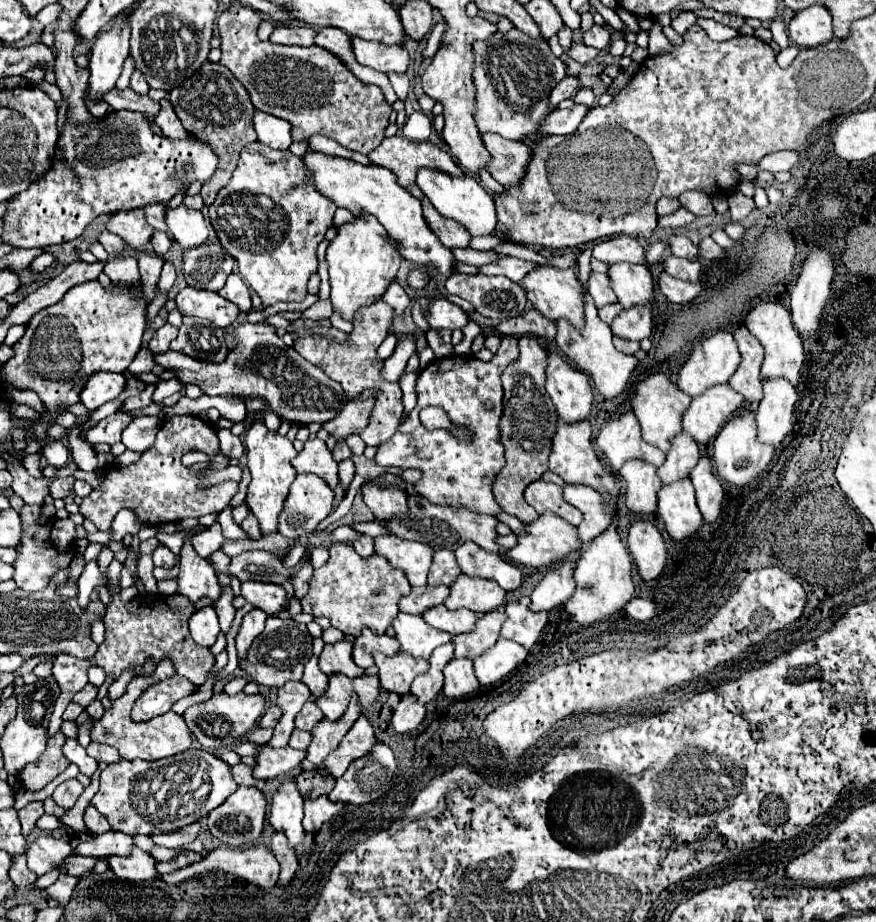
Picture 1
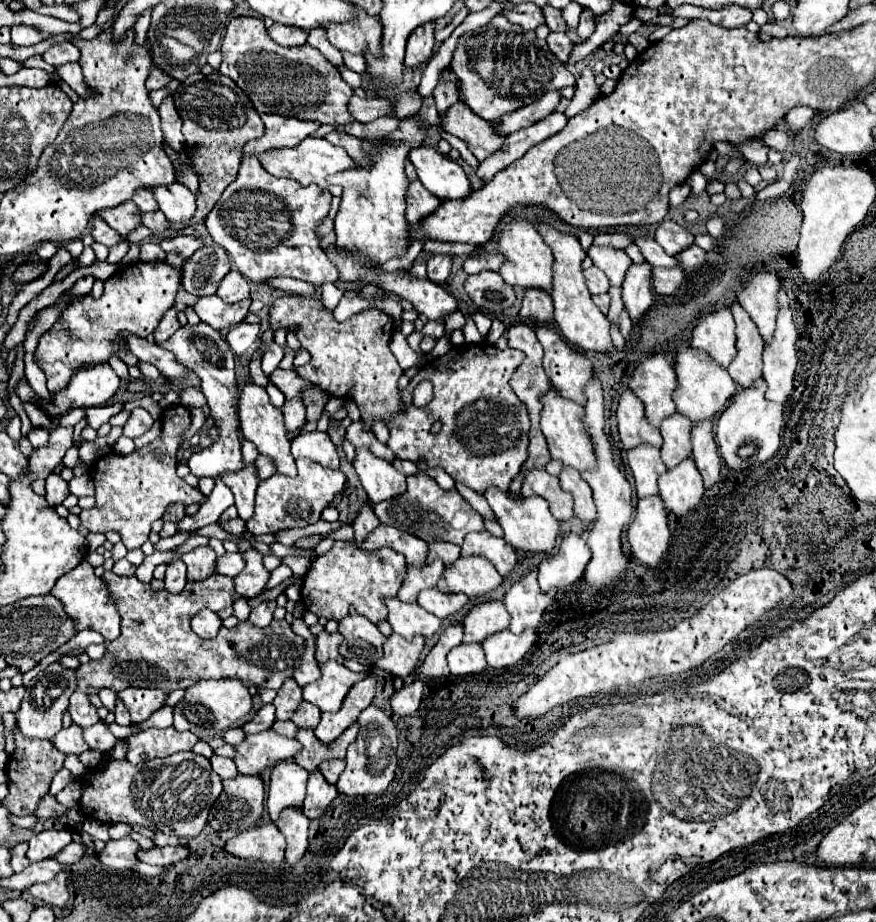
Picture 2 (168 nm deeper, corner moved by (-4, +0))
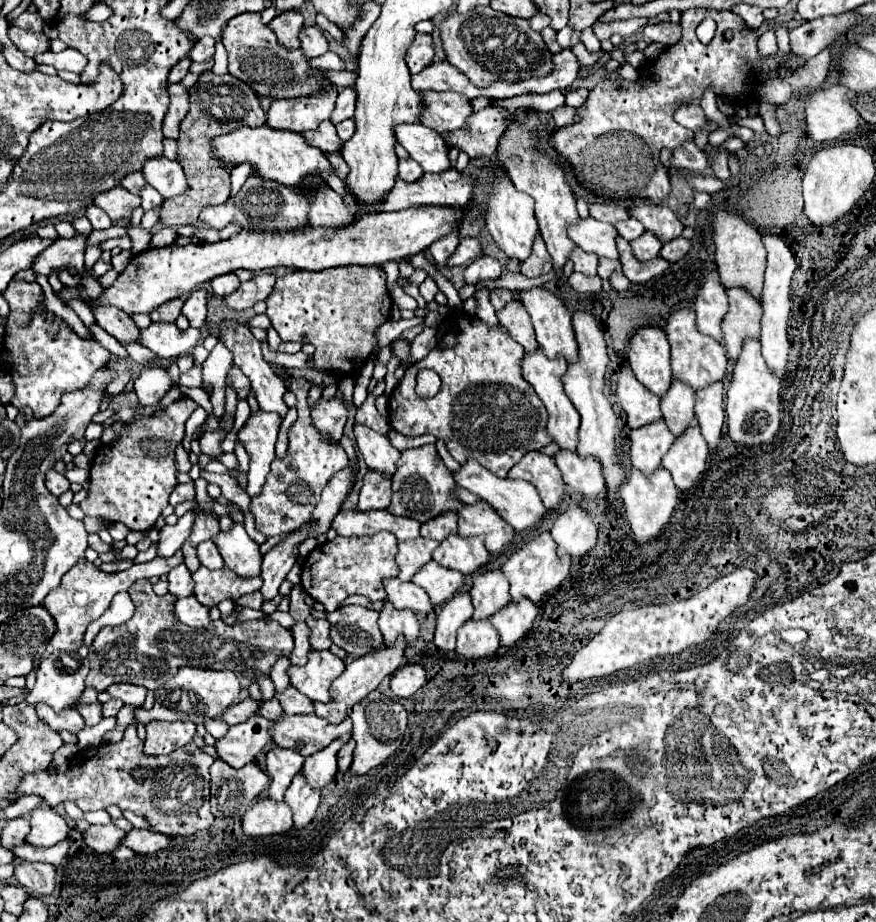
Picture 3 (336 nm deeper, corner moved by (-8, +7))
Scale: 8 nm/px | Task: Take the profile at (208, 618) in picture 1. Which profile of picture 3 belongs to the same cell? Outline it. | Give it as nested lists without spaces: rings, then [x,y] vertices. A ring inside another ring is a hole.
[[[195,596],[177,600],[175,606],[173,606],[173,614],[179,622],[183,622],[187,626],[193,626],[193,628],[207,628],[211,624],[209,608],[195,602]]]

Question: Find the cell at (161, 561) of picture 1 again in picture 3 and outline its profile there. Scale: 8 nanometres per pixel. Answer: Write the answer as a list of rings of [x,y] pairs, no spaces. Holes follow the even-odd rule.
[[[185,564],[173,568],[169,574],[169,594],[173,594],[175,598],[187,598],[193,596],[193,578],[191,572],[185,568]]]

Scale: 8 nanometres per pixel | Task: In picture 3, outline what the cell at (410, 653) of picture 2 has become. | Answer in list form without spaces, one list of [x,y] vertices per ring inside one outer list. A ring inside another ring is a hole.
[[[385,600],[379,618],[379,630],[385,638],[385,644],[395,642],[399,634],[407,638],[407,644],[413,644],[419,636],[419,622],[411,610],[397,610],[389,600]]]

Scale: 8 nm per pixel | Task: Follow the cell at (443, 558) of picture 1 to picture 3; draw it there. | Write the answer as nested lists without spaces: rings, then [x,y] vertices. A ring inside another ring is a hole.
[[[447,510],[447,512],[431,518],[429,522],[421,524],[421,536],[437,540],[437,542],[441,542],[447,534],[453,534],[453,532],[457,532],[457,522],[455,522],[453,510]]]

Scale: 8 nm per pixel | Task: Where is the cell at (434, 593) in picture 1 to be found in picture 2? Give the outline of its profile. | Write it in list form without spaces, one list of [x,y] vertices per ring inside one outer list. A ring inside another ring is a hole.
[[[435,561],[431,565],[425,565],[423,569],[407,567],[407,577],[399,589],[399,599],[403,603],[415,603],[417,595],[423,589],[435,589],[437,581],[443,577],[443,561]]]

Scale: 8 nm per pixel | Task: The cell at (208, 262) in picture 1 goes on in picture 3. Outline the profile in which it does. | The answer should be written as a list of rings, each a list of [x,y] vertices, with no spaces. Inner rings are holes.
[[[193,290],[191,296],[187,298],[181,314],[189,320],[193,328],[201,328],[207,316],[207,300],[205,300],[205,290]]]

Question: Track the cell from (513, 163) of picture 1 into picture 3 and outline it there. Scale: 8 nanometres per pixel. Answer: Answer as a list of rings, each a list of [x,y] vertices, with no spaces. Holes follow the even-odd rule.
[[[433,90],[421,92],[421,104],[423,104],[423,112],[419,114],[419,122],[437,130],[437,132],[457,130],[459,126],[463,126],[467,116],[473,112],[469,100],[463,94],[457,94],[457,92],[433,92]]]

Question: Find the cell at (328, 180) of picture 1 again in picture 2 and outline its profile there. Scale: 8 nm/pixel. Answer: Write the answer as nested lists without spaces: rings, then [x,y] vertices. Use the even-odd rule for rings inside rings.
[[[307,137],[307,139],[301,141],[297,147],[291,147],[291,149],[275,149],[275,151],[269,151],[269,153],[259,153],[259,157],[261,157],[263,165],[269,169],[271,175],[295,179],[295,181],[299,181],[303,187],[315,183],[315,185],[319,185],[321,189],[331,191],[333,195],[341,195],[343,187],[341,187],[341,185],[333,185],[333,183],[329,181],[331,173],[341,173],[341,171],[357,169],[357,167],[359,167],[359,165],[345,153],[345,149],[335,147],[335,145],[331,145],[329,141],[325,141],[325,139],[313,139],[313,137]]]

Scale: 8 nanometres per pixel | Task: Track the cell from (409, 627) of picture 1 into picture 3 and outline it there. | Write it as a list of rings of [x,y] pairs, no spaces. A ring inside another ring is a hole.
[[[387,578],[383,586],[385,586],[389,602],[395,608],[407,608],[413,612],[423,612],[423,614],[433,610],[433,604],[427,592],[413,582],[401,582],[399,578]]]

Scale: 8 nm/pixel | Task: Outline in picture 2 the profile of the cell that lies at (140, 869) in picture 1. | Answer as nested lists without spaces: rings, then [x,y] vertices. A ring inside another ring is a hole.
[[[123,837],[119,841],[107,841],[105,849],[97,857],[105,867],[125,871],[125,869],[133,869],[139,863],[137,859],[139,849],[141,845],[135,839]]]

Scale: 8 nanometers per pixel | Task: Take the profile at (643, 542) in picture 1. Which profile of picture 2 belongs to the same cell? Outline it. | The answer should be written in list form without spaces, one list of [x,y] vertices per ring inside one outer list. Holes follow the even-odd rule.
[[[659,495],[639,499],[637,513],[627,531],[627,541],[633,555],[647,567],[657,567],[670,545],[667,511]]]

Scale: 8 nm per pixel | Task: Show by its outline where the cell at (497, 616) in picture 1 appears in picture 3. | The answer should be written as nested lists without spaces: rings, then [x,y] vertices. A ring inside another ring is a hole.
[[[501,570],[477,574],[473,578],[471,596],[475,606],[473,618],[491,618],[495,610],[501,610],[503,606],[507,606],[507,602],[511,602],[509,582]]]

